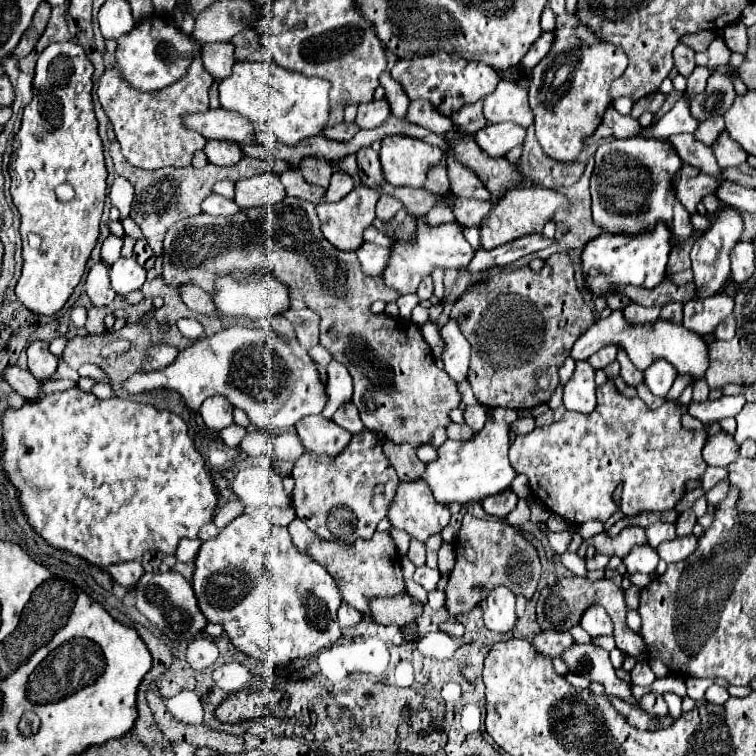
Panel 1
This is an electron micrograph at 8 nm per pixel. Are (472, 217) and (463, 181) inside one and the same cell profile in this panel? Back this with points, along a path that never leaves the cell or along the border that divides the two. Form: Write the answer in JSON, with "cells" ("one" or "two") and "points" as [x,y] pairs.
{"cells":"two","points":[[451,190],[455,197],[471,198],[472,200],[479,201],[492,200]]}

